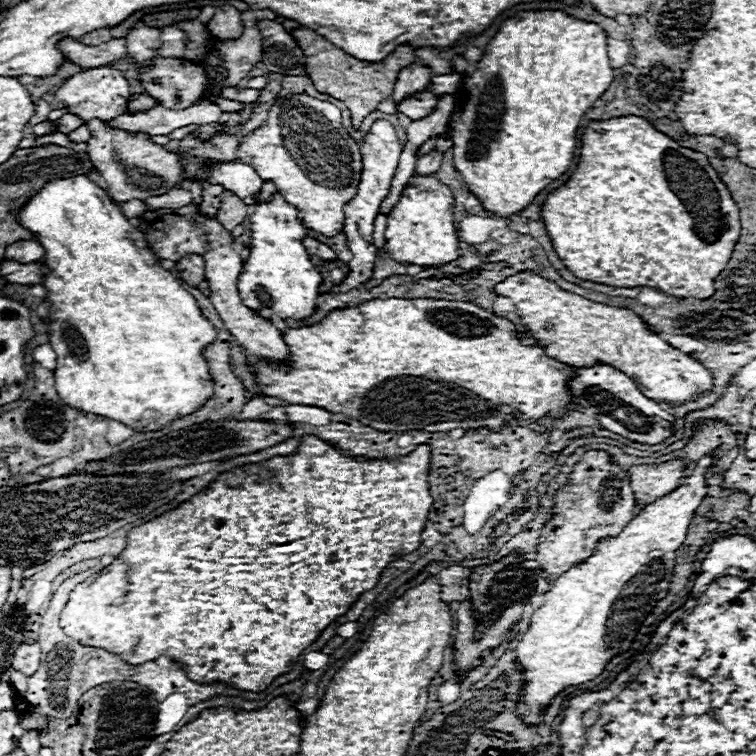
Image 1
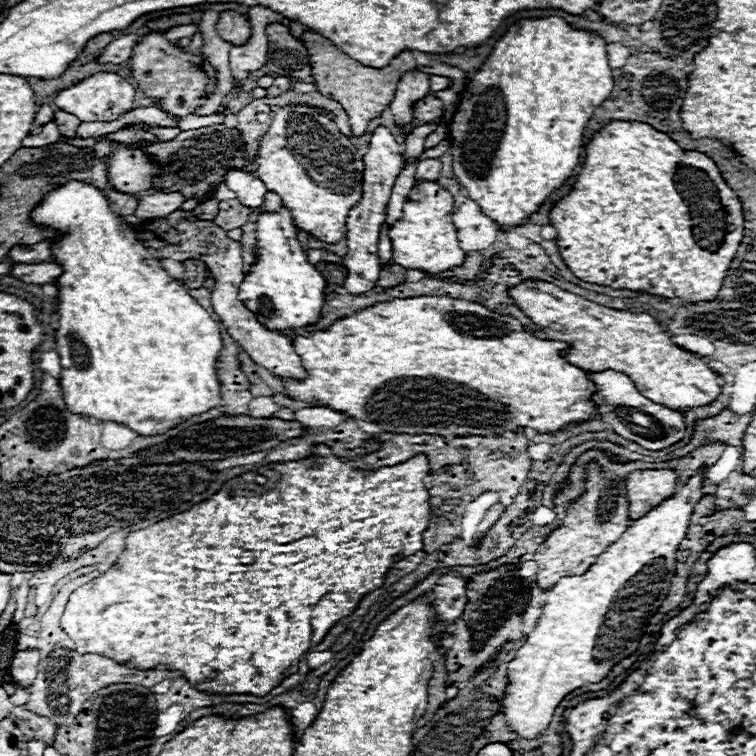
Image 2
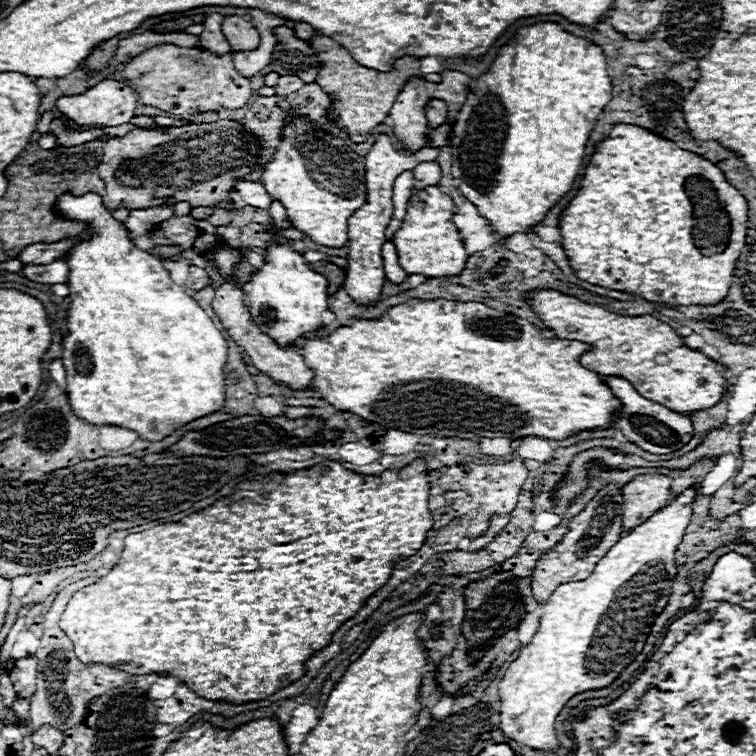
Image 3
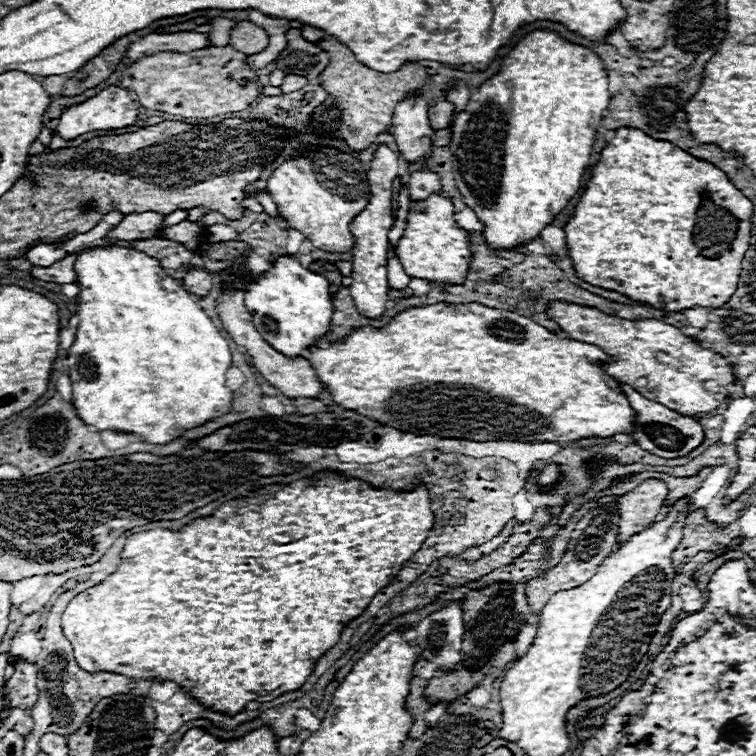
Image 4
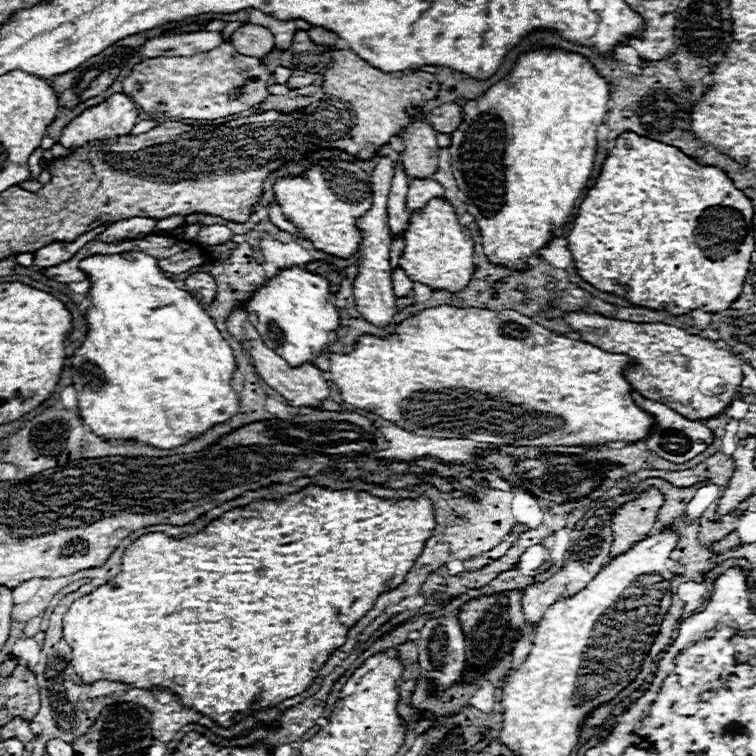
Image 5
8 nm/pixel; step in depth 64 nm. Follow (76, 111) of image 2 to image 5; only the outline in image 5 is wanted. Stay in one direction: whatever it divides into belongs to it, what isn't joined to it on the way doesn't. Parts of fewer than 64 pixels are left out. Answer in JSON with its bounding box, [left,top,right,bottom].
[60,92,138,150]

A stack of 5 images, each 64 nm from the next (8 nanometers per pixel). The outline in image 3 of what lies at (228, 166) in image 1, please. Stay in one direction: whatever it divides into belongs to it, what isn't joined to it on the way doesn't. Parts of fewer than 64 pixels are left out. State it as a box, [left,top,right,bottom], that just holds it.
[234,178,270,208]

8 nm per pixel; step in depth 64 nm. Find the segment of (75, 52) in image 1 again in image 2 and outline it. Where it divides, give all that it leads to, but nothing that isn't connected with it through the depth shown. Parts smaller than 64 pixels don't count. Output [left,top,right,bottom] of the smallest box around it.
[96,34,138,64]

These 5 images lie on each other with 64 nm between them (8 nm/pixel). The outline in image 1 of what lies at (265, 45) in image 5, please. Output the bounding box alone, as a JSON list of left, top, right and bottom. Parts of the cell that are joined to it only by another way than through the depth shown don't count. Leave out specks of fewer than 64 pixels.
[206,6,242,38]

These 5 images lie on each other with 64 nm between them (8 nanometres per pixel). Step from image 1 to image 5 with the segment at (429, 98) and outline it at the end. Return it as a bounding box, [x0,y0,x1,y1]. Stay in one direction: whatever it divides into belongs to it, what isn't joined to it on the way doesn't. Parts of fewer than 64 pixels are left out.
[430,102,462,134]

